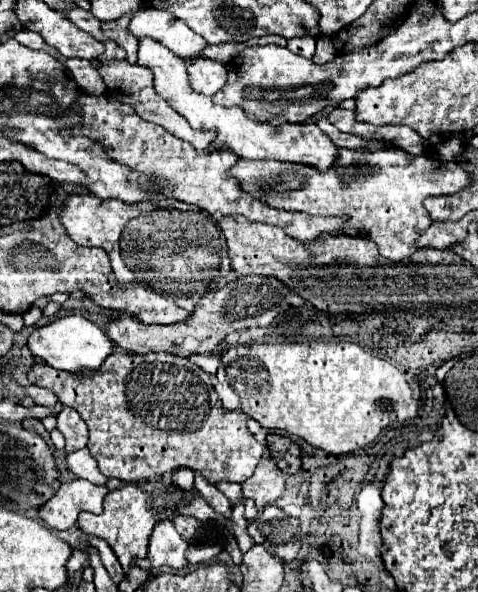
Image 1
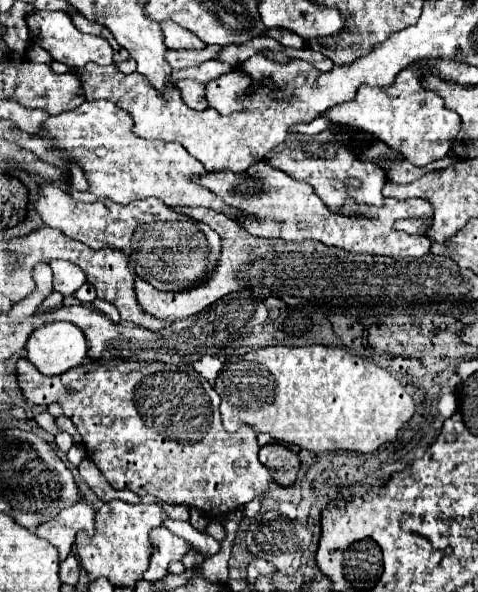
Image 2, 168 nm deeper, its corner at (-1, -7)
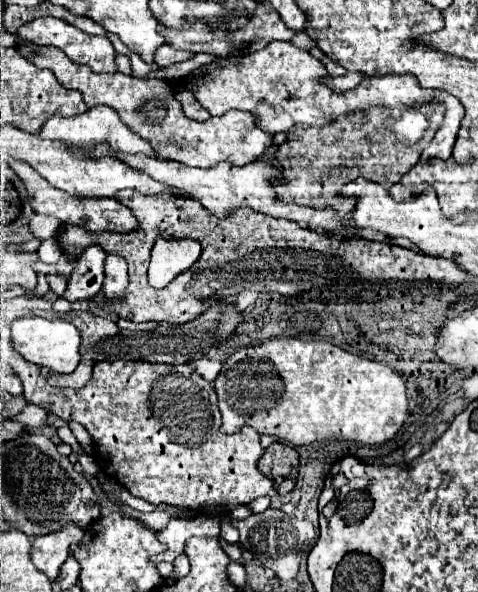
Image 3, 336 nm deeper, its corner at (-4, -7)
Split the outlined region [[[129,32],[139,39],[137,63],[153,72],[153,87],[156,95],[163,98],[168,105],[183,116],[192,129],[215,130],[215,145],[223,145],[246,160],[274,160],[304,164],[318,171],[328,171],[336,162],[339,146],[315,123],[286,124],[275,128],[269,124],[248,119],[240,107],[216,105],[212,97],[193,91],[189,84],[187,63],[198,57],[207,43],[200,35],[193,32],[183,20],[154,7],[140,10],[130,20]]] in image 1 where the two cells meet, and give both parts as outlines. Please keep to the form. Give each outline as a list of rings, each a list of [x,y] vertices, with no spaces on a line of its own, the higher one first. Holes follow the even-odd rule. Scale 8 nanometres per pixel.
[[[154,7],[136,12],[130,20],[129,32],[136,39],[149,37],[157,40],[187,62],[198,57],[207,45],[183,20],[179,20],[167,10]]]
[[[140,37],[137,63],[153,72],[153,87],[156,95],[163,98],[177,114],[183,116],[184,121],[192,129],[215,130],[217,133],[215,145],[229,146],[239,158],[304,164],[318,171],[328,171],[336,162],[339,146],[336,146],[316,123],[288,123],[283,127],[275,128],[269,124],[248,119],[240,107],[216,105],[212,97],[193,91],[193,87],[189,84],[188,62],[157,40]]]

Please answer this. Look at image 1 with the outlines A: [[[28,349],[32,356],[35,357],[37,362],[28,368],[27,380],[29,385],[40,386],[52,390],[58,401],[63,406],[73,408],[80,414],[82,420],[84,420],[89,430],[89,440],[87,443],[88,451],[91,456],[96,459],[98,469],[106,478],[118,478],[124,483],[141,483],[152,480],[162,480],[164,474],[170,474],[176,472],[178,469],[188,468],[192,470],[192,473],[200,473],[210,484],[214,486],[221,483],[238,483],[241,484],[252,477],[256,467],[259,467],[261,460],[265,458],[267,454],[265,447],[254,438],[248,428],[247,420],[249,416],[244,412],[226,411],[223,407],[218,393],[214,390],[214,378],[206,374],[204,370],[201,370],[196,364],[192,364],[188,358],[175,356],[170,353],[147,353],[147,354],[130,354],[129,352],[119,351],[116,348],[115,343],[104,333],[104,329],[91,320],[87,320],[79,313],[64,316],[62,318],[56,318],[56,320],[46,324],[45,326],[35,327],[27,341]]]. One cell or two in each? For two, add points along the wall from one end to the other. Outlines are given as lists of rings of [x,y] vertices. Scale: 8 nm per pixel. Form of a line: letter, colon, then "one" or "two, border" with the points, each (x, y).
A: two, border (114, 348), (97, 368), (84, 369), (79, 373), (56, 369), (37, 361)

